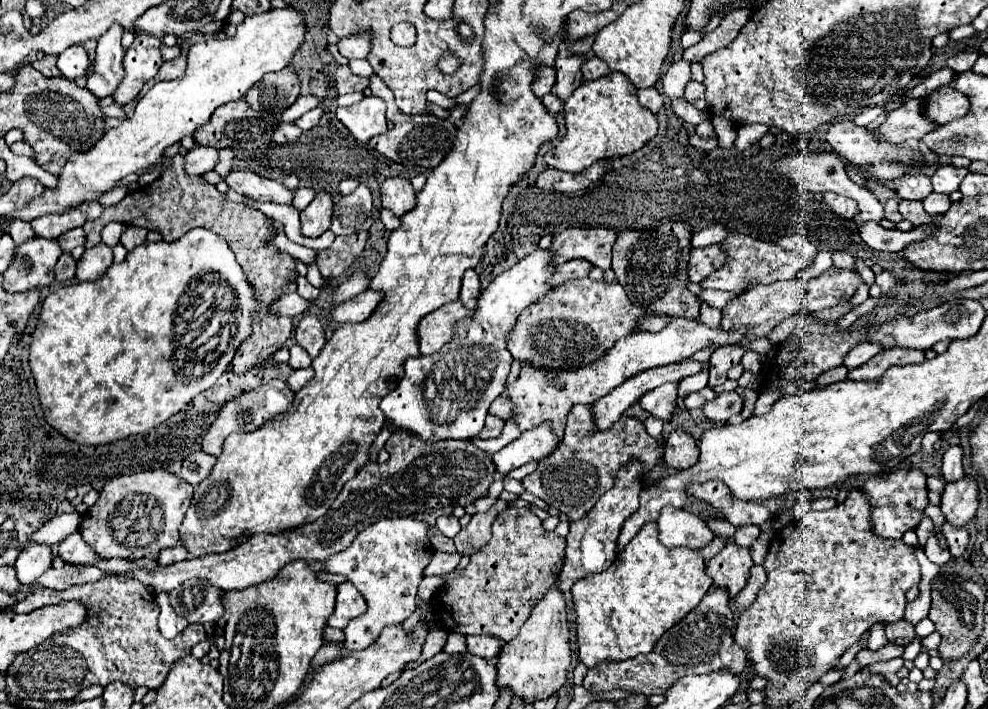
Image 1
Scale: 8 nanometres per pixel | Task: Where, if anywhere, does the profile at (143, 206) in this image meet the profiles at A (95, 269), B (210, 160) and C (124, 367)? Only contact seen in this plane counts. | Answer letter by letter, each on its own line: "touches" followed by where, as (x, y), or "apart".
A: touches (94, 246)
B: touches (189, 172)
C: touches (234, 257)

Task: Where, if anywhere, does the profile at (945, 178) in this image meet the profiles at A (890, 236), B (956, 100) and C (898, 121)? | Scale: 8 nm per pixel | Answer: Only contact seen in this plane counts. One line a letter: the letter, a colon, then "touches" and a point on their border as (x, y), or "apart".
A: apart
B: apart
C: apart

